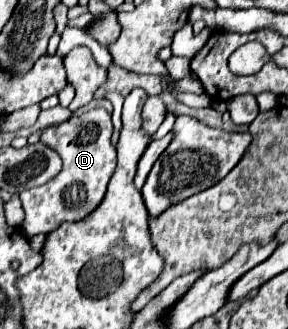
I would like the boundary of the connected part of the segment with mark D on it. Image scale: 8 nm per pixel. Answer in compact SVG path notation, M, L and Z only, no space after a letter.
M91 109L81 115L71 115L67 121L51 125L41 133L41 141L57 151L63 159L63 169L45 185L27 189L19 195L25 211L25 221L21 223L25 237L49 233L65 221L79 221L101 203L117 163L115 147L111 145L111 133L113 123L105 109Z

